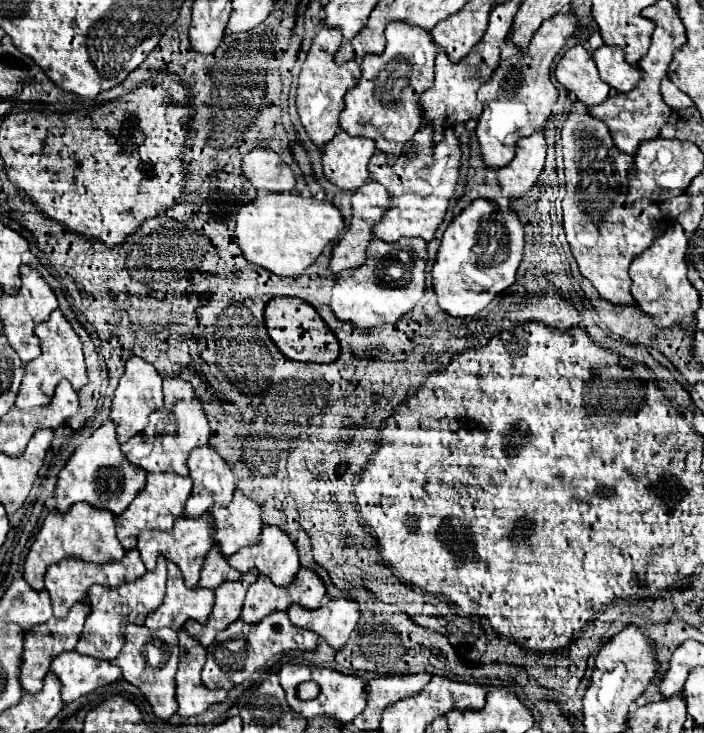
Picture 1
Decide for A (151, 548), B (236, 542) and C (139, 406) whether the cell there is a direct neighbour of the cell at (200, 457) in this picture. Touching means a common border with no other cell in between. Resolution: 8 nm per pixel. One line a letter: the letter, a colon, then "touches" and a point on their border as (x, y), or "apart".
A: touches (194, 517)
B: touches (222, 505)
C: apart

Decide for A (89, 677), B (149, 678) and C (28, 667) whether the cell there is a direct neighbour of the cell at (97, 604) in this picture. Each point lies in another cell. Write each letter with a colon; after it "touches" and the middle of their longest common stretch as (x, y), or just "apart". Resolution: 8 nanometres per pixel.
A: touches (92, 656)
B: touches (119, 652)
C: touches (83, 624)

